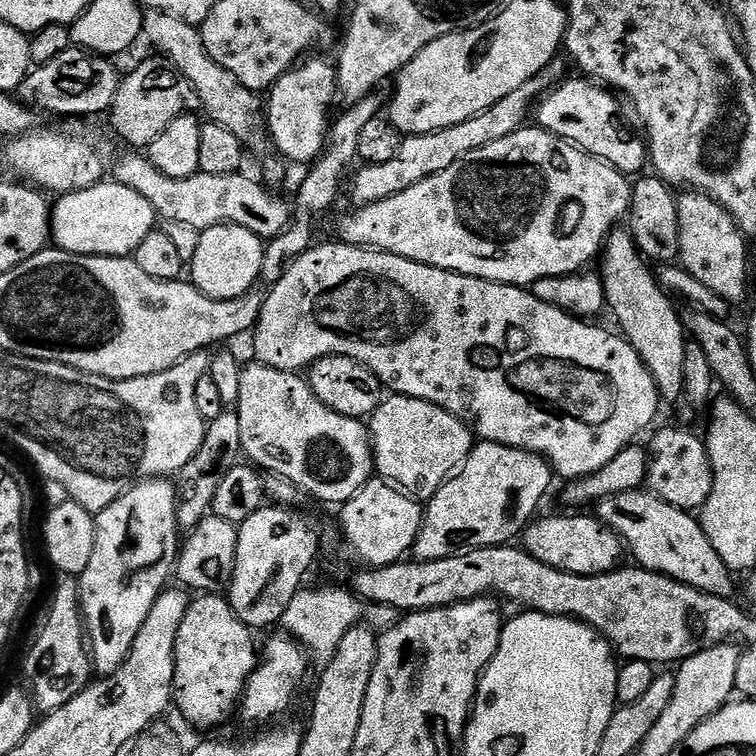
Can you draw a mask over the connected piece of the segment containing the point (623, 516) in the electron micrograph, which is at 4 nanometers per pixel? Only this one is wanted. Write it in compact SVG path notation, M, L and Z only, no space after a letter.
M651 490L609 496L607 500L599 501L595 508L596 519L619 534L625 549L636 559L633 561L639 567L669 576L686 586L720 596L724 600L737 595L726 562L718 558L718 550L714 550L699 519L689 509L670 506L670 502Z

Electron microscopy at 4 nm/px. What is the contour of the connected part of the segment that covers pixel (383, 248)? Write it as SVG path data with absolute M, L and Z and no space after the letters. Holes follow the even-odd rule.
M525 126L506 138L498 138L498 142L490 142L490 146L482 146L454 162L446 170L442 170L433 176L422 178L414 186L402 190L402 194L394 194L385 200L379 200L373 204L366 204L355 209L356 213L348 212L336 220L336 232L339 243L359 244L362 248L371 248L377 252L389 252L395 256L401 256L407 260L413 260L419 264L429 264L435 268L441 268L447 272L457 272L463 276L473 276L479 280L489 280L495 284L515 284L517 286L531 286L537 284L542 278L554 278L555 276L571 276L579 273L592 259L601 255L602 249L611 232L621 223L620 220L629 215L632 207L632 184L625 173L620 172L614 166L610 166L604 160L599 160L589 152L582 151L575 144L558 138L553 132L547 132L539 126ZM568 202L580 202L582 204L582 224L580 230L569 236L564 236L557 231L559 214Z

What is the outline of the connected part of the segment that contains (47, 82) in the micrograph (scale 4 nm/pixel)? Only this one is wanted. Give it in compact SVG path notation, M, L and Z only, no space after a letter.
M73 46L68 51L58 54L54 62L33 67L26 79L20 83L18 99L20 103L37 113L49 112L52 116L96 116L99 112L107 113L118 94L122 79L122 72L112 64L115 63L109 57L97 56Z

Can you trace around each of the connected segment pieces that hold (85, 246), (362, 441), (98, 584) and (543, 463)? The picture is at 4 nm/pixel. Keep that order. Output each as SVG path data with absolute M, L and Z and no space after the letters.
M101 182L86 190L65 192L57 204L50 208L50 236L55 247L63 252L73 252L83 256L126 256L131 257L142 246L142 238L154 231L158 217L154 206L130 190L130 186L112 182Z
M251 363L242 367L238 402L234 406L242 426L243 455L257 469L286 478L324 504L342 506L354 498L374 476L369 425L330 410L315 396L303 375Z
M149 478L141 480L139 484L132 485L132 487L129 488L128 491L123 492L113 504L106 506L106 510L95 513L96 537L94 538L94 555L90 557L90 566L86 566L86 570L78 579L80 582L80 613L84 616L84 630L92 658L92 667L101 677L112 677L126 662L126 658L134 646L134 638L138 638L138 630L142 630L142 622L146 622L146 614L150 614L154 602L159 598L160 593L165 591L167 584L164 583L167 582L168 576L170 580L170 577L173 575L178 555L178 525L176 522L177 499L178 488L171 479Z
M489 440L477 443L458 471L445 480L444 485L430 497L424 508L424 521L418 530L411 555L418 560L441 560L469 552L471 548L508 546L521 535L537 515L540 503L554 481L554 469L543 456Z

